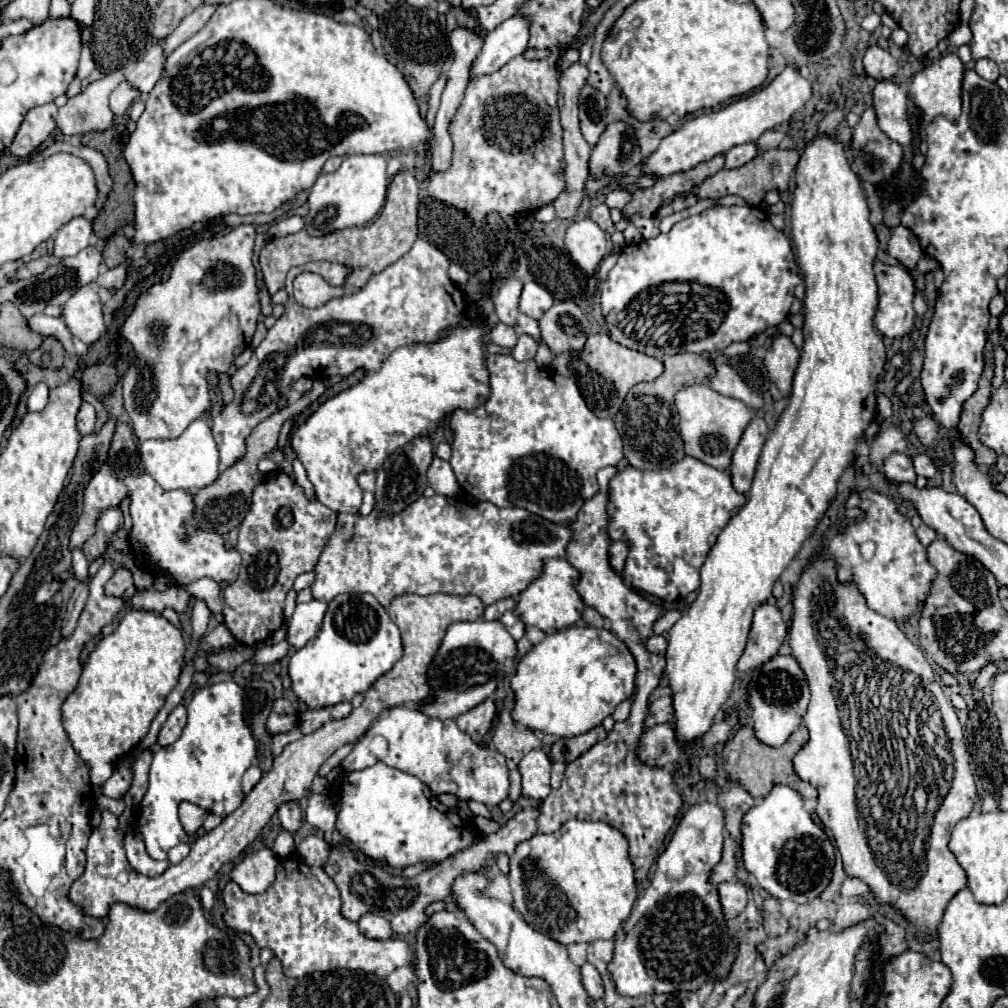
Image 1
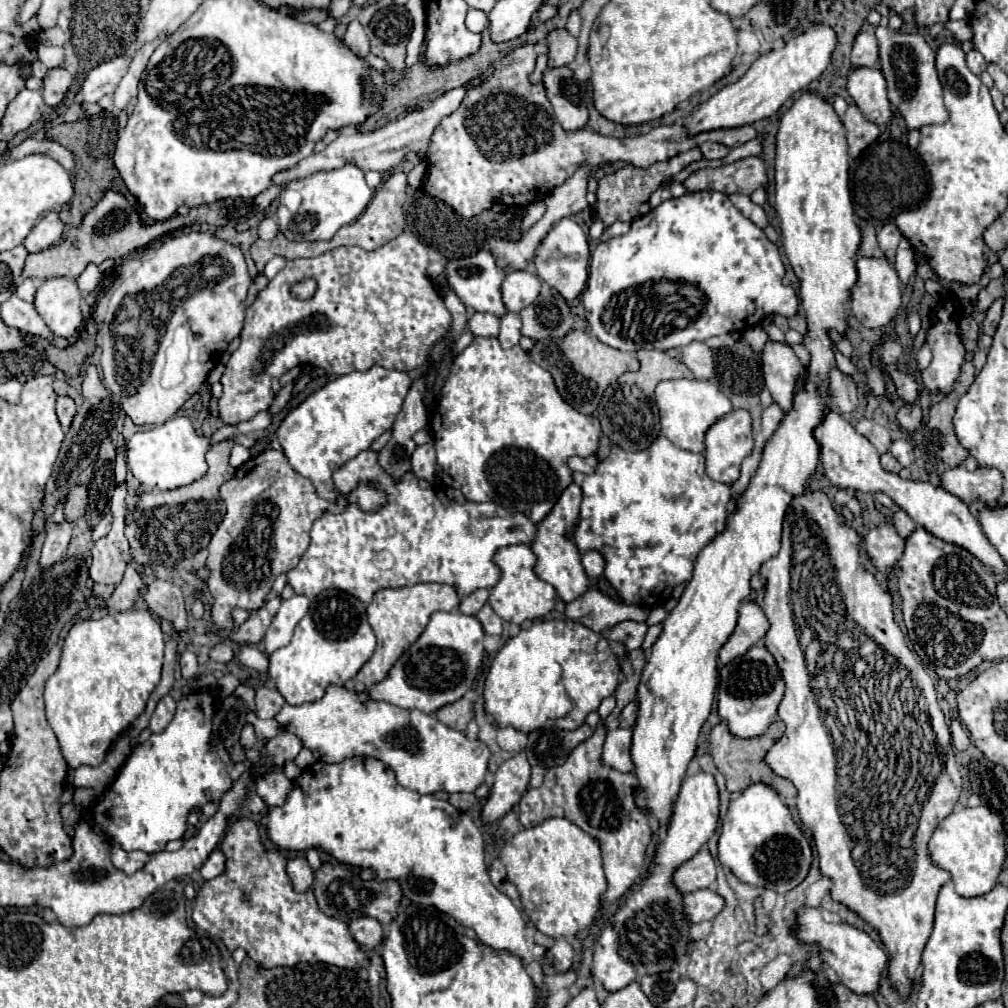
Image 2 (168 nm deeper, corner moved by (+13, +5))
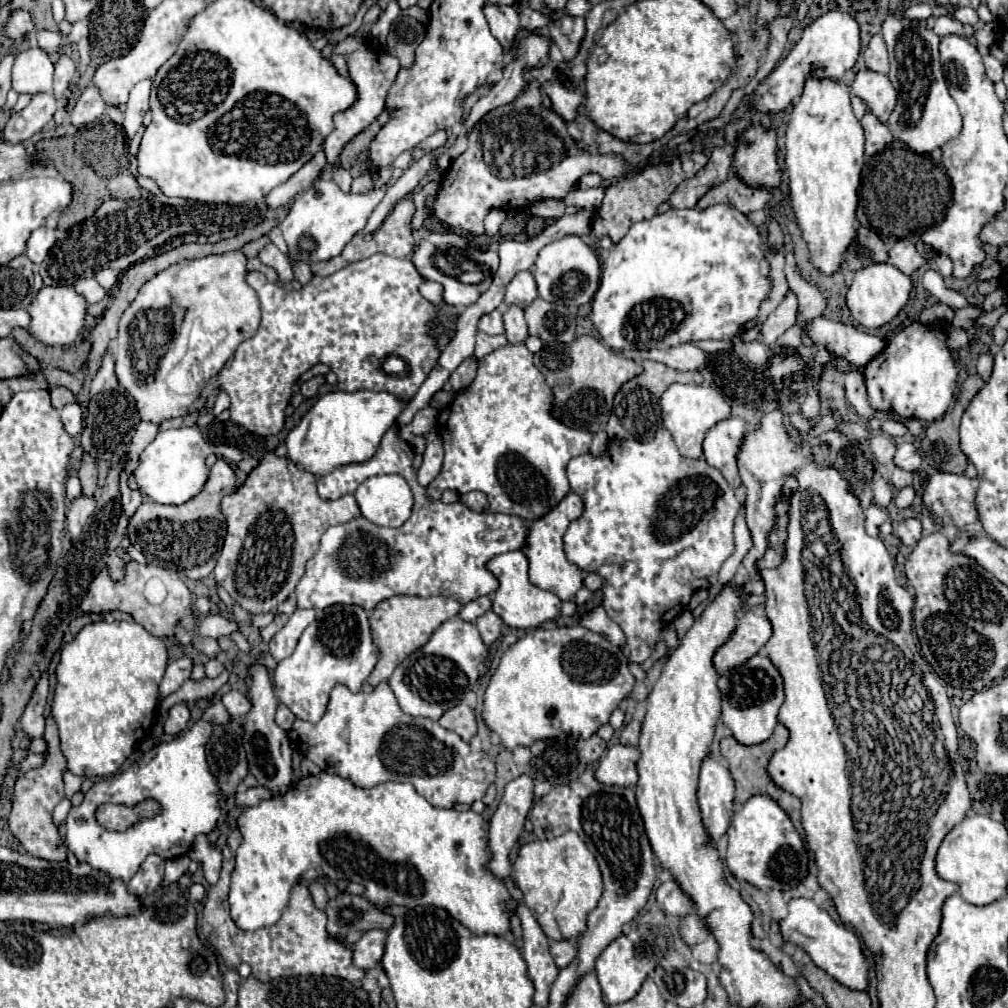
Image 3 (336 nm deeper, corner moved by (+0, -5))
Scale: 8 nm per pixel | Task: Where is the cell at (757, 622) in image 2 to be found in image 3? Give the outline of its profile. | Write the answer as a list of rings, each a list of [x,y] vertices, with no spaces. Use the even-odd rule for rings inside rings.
[[[747,611],[743,617],[737,619],[737,627],[727,643],[723,643],[713,655],[713,665],[717,673],[733,669],[733,665],[741,665],[741,661],[753,657],[765,645],[765,641],[769,641],[769,637],[769,619]]]

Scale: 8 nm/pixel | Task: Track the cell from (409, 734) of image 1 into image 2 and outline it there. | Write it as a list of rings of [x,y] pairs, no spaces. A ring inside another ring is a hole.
[[[328,687],[320,701],[304,705],[286,703],[276,721],[286,731],[296,733],[318,761],[340,763],[340,759],[352,755],[376,757],[392,767],[402,787],[418,793],[474,793],[486,781],[490,749],[482,741],[470,741],[462,731],[450,729],[434,715],[372,701],[368,693],[358,695],[344,687]]]

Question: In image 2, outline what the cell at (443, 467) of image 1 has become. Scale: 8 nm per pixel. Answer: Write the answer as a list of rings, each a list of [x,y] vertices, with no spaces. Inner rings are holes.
[[[420,445],[412,455],[412,471],[418,479],[424,479],[432,485],[438,483],[436,477],[436,451],[432,445]]]

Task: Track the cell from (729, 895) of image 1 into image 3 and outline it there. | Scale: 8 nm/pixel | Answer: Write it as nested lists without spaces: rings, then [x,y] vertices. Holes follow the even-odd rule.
[[[691,913],[683,919],[679,919],[679,935],[689,947],[693,947],[693,945],[705,941],[709,937],[709,931],[705,929],[705,923],[701,921],[701,917]]]

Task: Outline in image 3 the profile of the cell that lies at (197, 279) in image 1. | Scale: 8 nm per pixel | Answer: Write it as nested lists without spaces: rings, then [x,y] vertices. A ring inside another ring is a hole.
[[[241,251],[181,261],[159,273],[149,283],[145,283],[137,299],[123,313],[119,323],[119,335],[113,345],[115,373],[121,381],[121,387],[127,389],[135,399],[137,411],[143,421],[161,423],[165,419],[185,417],[193,401],[201,395],[201,389],[207,385],[207,381],[233,357],[235,349],[245,339],[253,337],[253,333],[257,331],[261,311],[257,305],[257,293],[253,293],[253,289],[245,281],[245,265],[247,257]]]

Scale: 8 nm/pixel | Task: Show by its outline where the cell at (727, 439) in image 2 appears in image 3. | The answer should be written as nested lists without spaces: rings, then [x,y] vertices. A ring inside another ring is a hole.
[[[729,417],[713,425],[703,441],[707,463],[717,467],[735,489],[741,485],[741,477],[737,473],[737,449],[741,447],[741,437],[745,437],[745,433],[747,421],[741,417]]]

